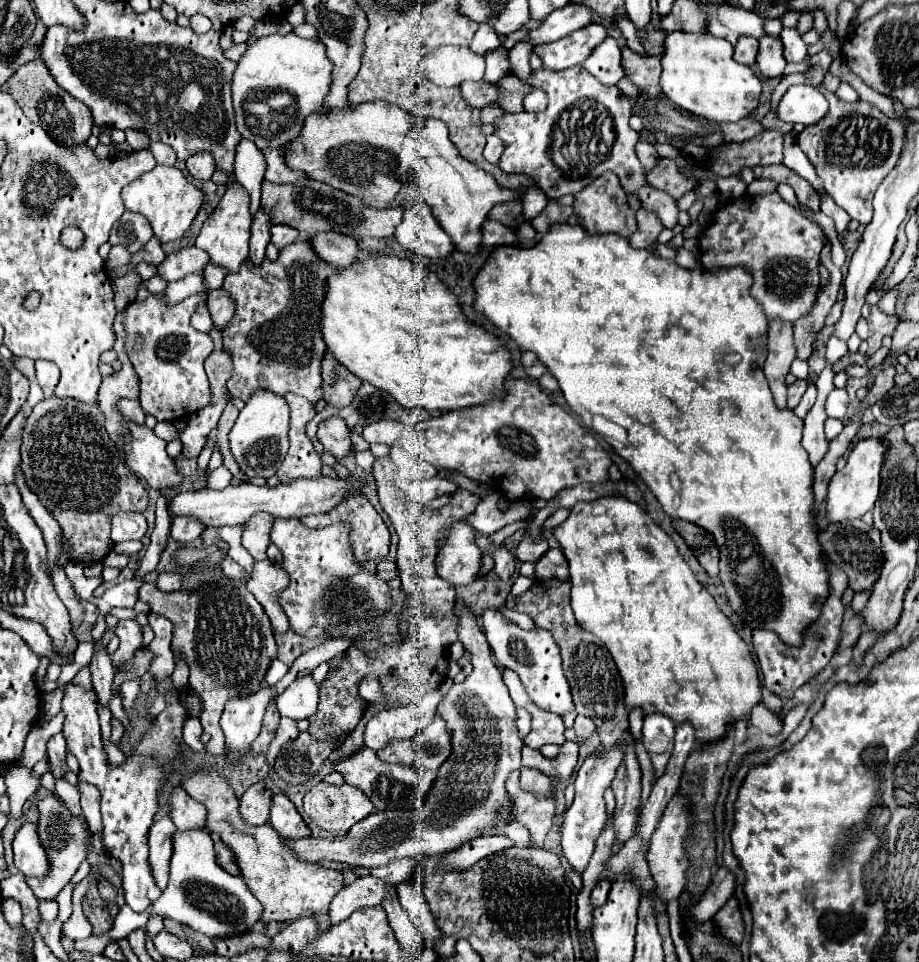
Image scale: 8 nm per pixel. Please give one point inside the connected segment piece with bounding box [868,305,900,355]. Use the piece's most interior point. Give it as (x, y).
(881, 324)

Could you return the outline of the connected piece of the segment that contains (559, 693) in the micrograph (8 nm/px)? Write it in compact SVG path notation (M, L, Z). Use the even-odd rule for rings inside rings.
M484 609L482 631L490 643L490 649L496 657L498 665L518 673L530 699L540 709L556 713L556 715L564 715L564 713L572 711L572 697L570 697L568 681L564 679L564 673L562 673L560 651L548 631L544 631L544 629L524 631L516 623L512 623L510 619L506 619L500 611L494 611L494 609Z

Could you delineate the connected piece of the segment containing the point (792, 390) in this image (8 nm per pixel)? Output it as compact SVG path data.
M796 379L796 383L788 387L788 409L794 409L800 403L800 397L804 395L806 387L808 387L806 379Z

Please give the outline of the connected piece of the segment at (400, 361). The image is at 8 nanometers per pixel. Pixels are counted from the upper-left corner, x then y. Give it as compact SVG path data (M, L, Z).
M332 231L316 233L308 237L308 243L324 263L342 267L326 279L326 295L320 305L320 331L328 353L334 355L340 365L348 367L350 373L388 391L408 409L426 407L428 411L452 411L484 403L484 399L490 399L492 395L502 395L502 383L512 367L510 353L492 333L466 321L458 299L436 273L394 255L370 255L358 259L358 243L352 237Z

